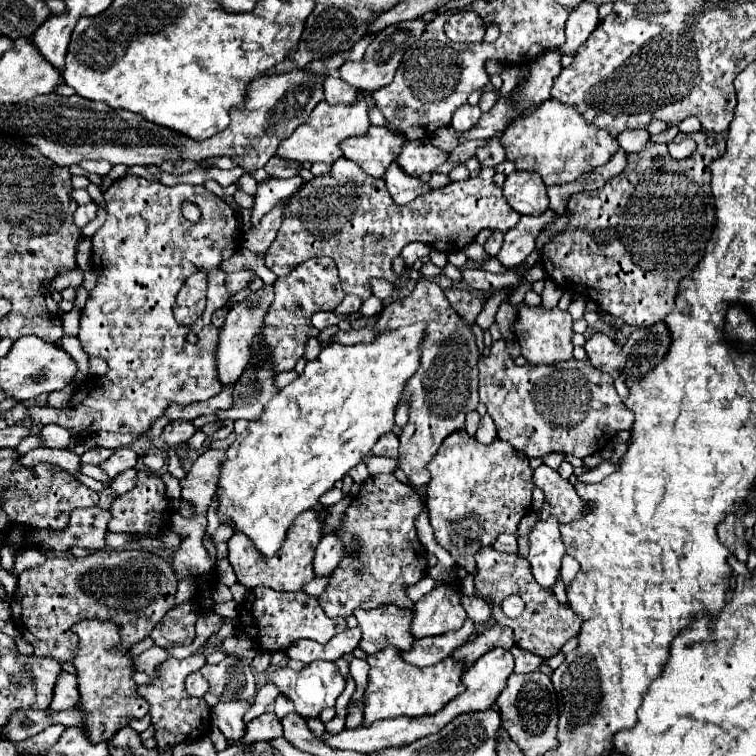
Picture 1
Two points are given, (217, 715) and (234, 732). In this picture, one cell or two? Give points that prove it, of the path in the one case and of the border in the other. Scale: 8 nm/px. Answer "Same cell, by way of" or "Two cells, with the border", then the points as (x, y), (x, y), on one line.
Same cell, by way of (233, 720), (235, 732)

